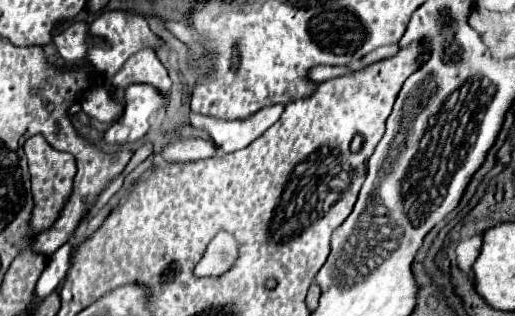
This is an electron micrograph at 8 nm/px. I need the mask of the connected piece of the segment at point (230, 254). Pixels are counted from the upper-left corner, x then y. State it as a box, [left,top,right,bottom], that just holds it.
[194,231,238,277]

